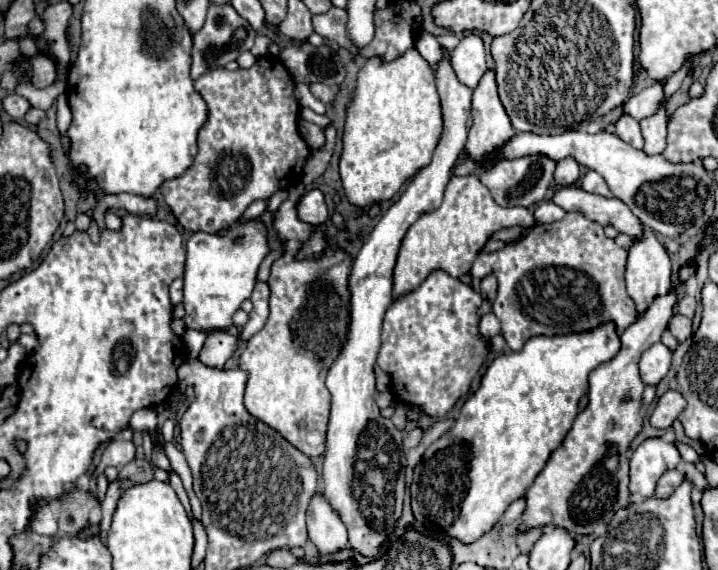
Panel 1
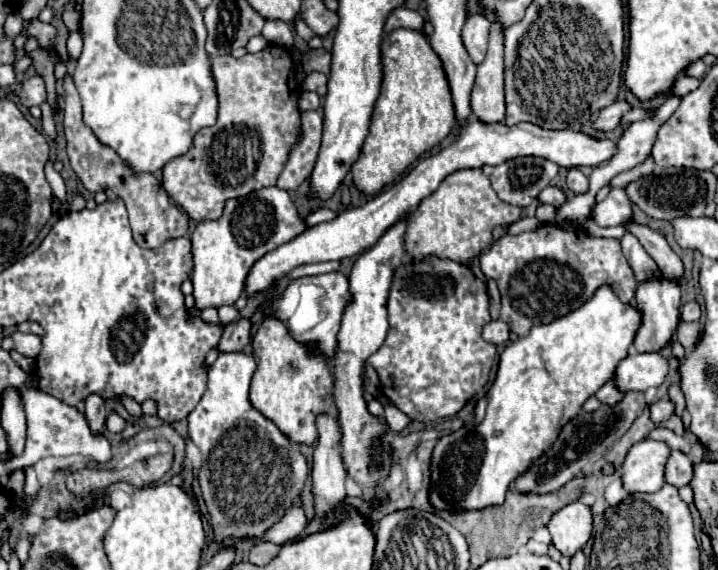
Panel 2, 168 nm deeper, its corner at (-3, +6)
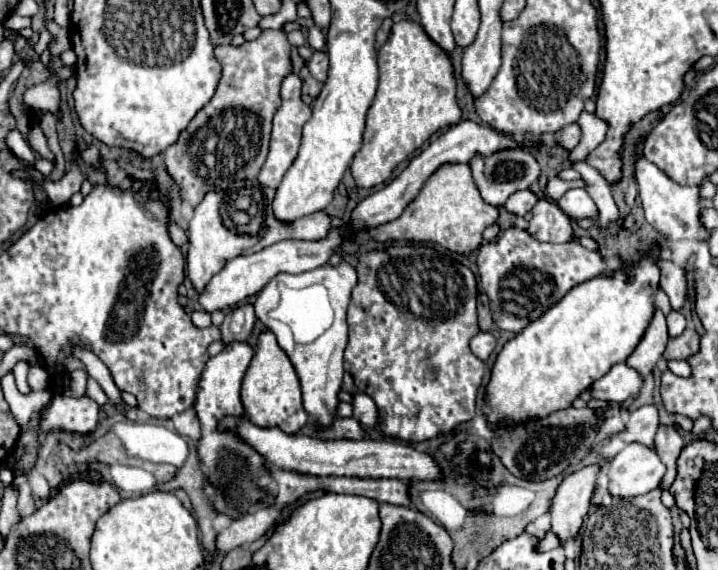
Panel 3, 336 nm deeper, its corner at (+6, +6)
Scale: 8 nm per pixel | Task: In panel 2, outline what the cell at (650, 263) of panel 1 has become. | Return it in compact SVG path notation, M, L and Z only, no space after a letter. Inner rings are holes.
M664 274L638 284L638 288L636 288L636 308L642 314L642 322L640 322L640 328L638 328L636 338L634 338L634 348L638 352L662 350L666 346L666 342L672 340L674 328L680 322L680 312L678 312L680 304L682 302L680 302L678 282L672 282L672 278L664 278Z

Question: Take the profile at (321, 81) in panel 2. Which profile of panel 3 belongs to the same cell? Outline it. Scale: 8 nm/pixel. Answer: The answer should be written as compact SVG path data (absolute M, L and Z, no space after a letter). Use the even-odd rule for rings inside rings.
M305 66L299 70L299 78L301 78L301 82L303 82L303 92L309 94L309 96L313 96L313 98L317 98L317 96L319 96L319 90L323 88L323 84L317 82Z

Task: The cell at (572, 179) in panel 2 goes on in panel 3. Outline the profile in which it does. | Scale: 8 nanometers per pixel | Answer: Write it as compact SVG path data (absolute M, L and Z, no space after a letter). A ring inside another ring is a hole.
M573 188L567 190L563 194L563 198L559 200L559 208L573 220L593 220L599 218L599 210L595 206L595 202L591 200L591 196L583 190L583 188Z

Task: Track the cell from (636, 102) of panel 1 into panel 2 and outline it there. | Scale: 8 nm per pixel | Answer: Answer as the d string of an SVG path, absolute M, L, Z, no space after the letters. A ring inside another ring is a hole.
M618 100L618 102L610 104L608 108L604 108L604 110L598 114L598 118L596 118L596 122L594 122L594 128L604 130L604 132L616 128L616 126L620 124L622 116L624 116L628 110L630 110L630 104L628 104L626 100Z

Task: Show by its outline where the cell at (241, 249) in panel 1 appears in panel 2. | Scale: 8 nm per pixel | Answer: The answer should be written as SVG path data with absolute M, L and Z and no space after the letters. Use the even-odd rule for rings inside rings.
M276 186L262 188L244 198L234 198L226 202L224 214L220 220L200 222L192 232L192 284L196 308L220 308L234 304L246 290L248 270L270 250L292 240L294 236L306 230L304 220L298 216L296 206L292 204L286 190Z

